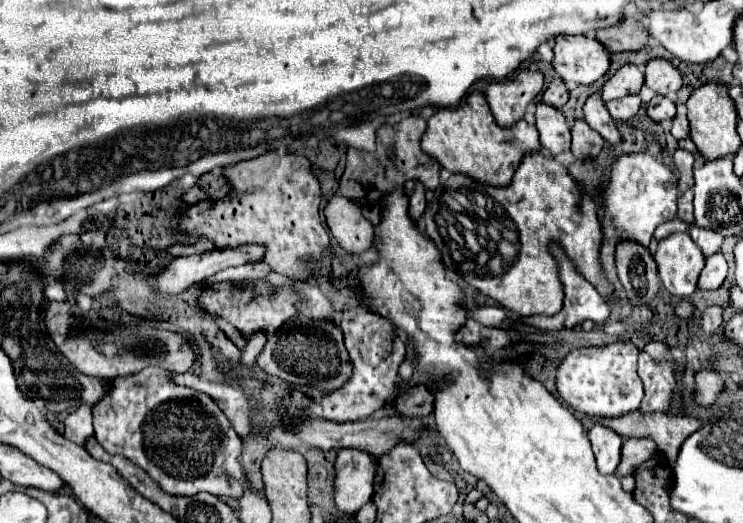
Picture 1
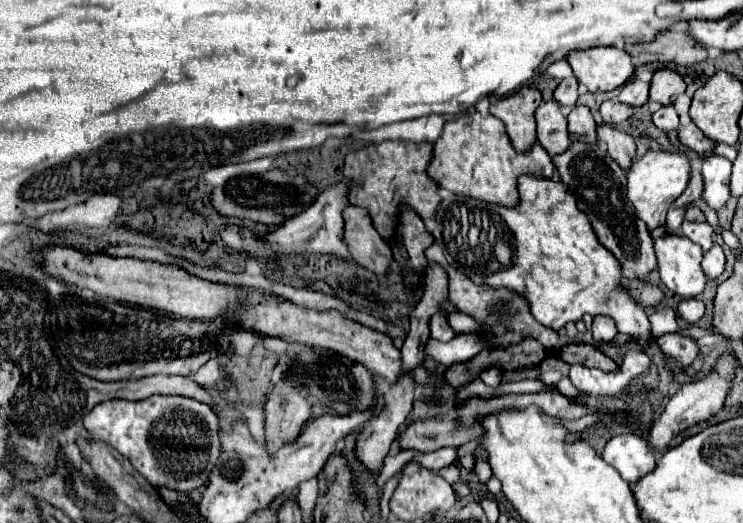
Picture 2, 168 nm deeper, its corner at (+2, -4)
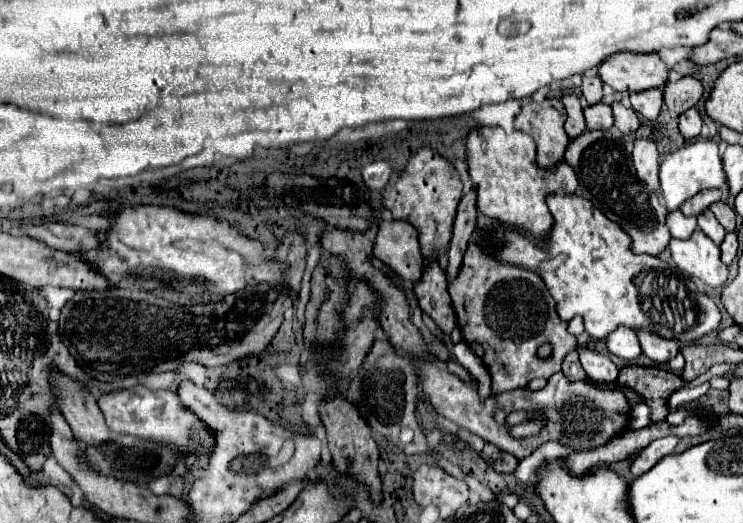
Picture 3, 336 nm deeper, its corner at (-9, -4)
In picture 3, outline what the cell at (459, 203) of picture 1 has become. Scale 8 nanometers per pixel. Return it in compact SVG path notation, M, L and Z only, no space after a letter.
M549 195L547 205L553 213L555 225L551 229L551 239L543 247L531 243L521 231L501 225L495 219L479 215L479 227L473 233L473 241L481 243L487 253L495 255L503 263L519 265L523 269L535 271L543 277L549 293L557 301L557 313L561 319L571 321L581 315L585 319L585 331L599 341L605 341L611 331L625 325L637 331L643 353L663 365L679 353L677 341L661 339L653 335L653 323L641 307L639 289L635 287L635 277L645 269L661 267L663 261L653 255L637 255L631 251L631 237L611 219L607 219L593 203L579 195Z

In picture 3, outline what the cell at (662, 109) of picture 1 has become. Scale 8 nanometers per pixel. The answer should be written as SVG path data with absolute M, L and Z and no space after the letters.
M689 109L679 117L679 131L685 139L697 137L701 133L701 127L703 127L703 119L697 109Z

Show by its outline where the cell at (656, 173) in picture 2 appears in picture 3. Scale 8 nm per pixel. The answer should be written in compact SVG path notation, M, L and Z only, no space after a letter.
M699 139L687 147L681 147L675 153L669 153L661 161L659 169L659 179L661 179L661 189L663 189L663 203L667 211L677 211L681 203L685 203L689 197L697 195L699 191L705 189L727 189L727 175L723 171L723 161L719 155L719 143L717 141L707 141Z

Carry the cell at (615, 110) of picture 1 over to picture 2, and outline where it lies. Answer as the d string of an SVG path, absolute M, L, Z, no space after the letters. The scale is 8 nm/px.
M604 101L600 105L600 115L606 123L610 125L620 125L624 123L626 119L630 119L634 113L634 107L630 105L624 105L624 103L616 103L616 101Z

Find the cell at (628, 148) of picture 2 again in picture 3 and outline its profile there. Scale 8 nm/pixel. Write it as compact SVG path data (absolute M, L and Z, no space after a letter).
M637 139L631 155L637 177L659 195L659 153L655 143L651 139Z

